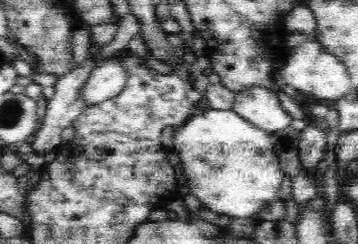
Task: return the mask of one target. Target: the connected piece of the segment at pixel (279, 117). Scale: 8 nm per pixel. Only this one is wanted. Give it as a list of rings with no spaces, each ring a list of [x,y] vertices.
[[[250,86],[236,93],[232,110],[255,127],[265,131],[281,131],[291,126],[293,118],[283,107],[276,93],[267,88]]]

